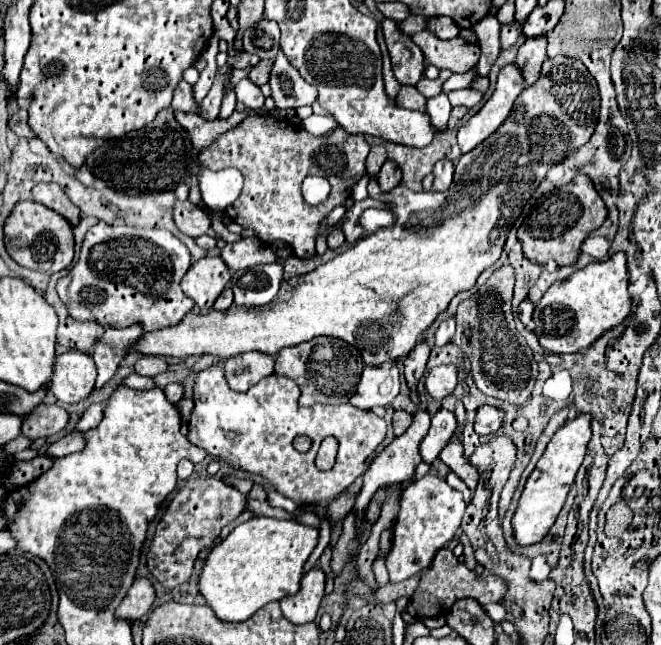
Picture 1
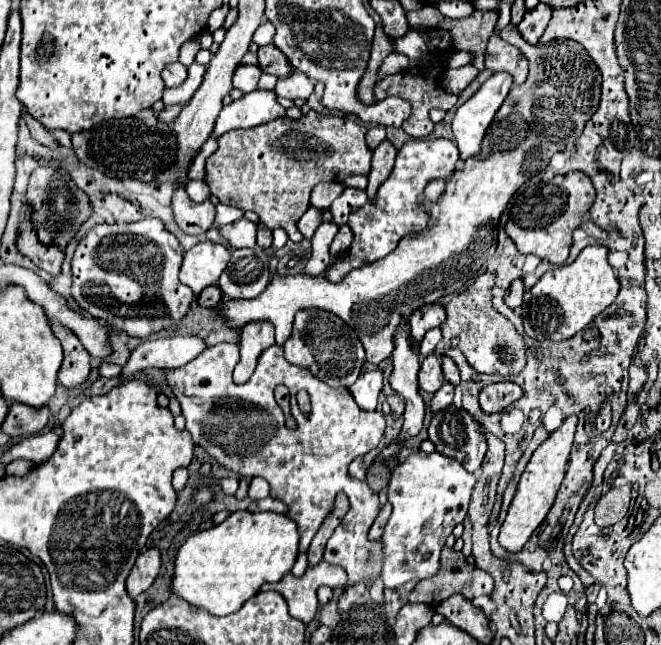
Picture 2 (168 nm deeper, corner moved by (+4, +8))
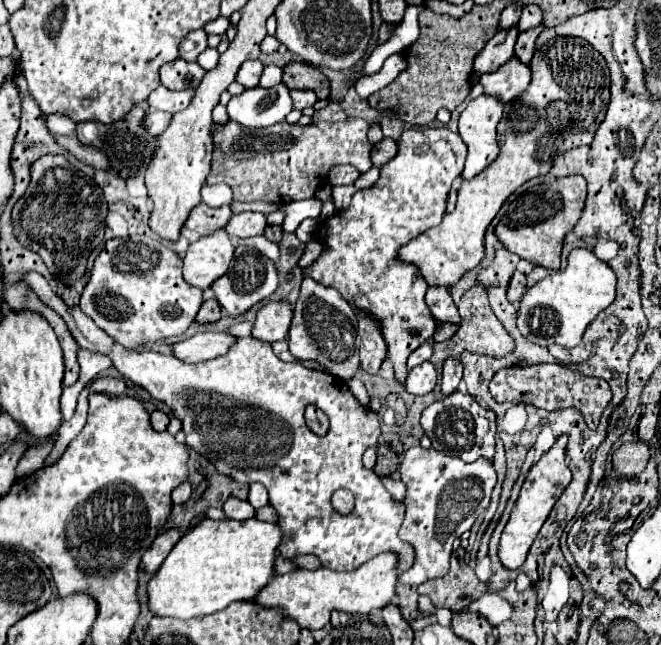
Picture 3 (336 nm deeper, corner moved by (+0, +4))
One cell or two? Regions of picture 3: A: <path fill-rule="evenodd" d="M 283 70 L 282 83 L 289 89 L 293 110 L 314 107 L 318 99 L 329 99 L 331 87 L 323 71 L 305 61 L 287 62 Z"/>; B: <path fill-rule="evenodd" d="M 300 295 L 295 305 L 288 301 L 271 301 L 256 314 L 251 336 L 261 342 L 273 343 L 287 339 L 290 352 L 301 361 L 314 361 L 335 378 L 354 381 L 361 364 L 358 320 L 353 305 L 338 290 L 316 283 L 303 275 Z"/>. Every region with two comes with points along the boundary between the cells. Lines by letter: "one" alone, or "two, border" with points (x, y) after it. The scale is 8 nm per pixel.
A: two, border (289, 91), (292, 88), (310, 89), (319, 98)
B: two, border (293, 305), (292, 316), (286, 334), (287, 338)

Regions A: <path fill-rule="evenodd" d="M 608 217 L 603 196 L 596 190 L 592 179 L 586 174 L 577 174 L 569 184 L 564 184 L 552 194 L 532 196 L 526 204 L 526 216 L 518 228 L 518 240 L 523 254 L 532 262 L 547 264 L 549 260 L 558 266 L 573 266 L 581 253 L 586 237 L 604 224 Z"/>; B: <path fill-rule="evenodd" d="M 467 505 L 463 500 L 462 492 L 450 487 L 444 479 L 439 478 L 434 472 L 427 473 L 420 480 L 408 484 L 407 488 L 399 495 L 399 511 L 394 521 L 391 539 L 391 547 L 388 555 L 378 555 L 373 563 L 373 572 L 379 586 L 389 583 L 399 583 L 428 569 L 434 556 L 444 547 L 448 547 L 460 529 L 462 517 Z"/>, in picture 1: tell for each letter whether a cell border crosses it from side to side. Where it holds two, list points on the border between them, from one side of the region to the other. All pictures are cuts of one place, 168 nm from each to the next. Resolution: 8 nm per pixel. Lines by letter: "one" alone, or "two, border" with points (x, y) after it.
A: one
B: two, border (386, 555), (385, 568), (389, 582)

